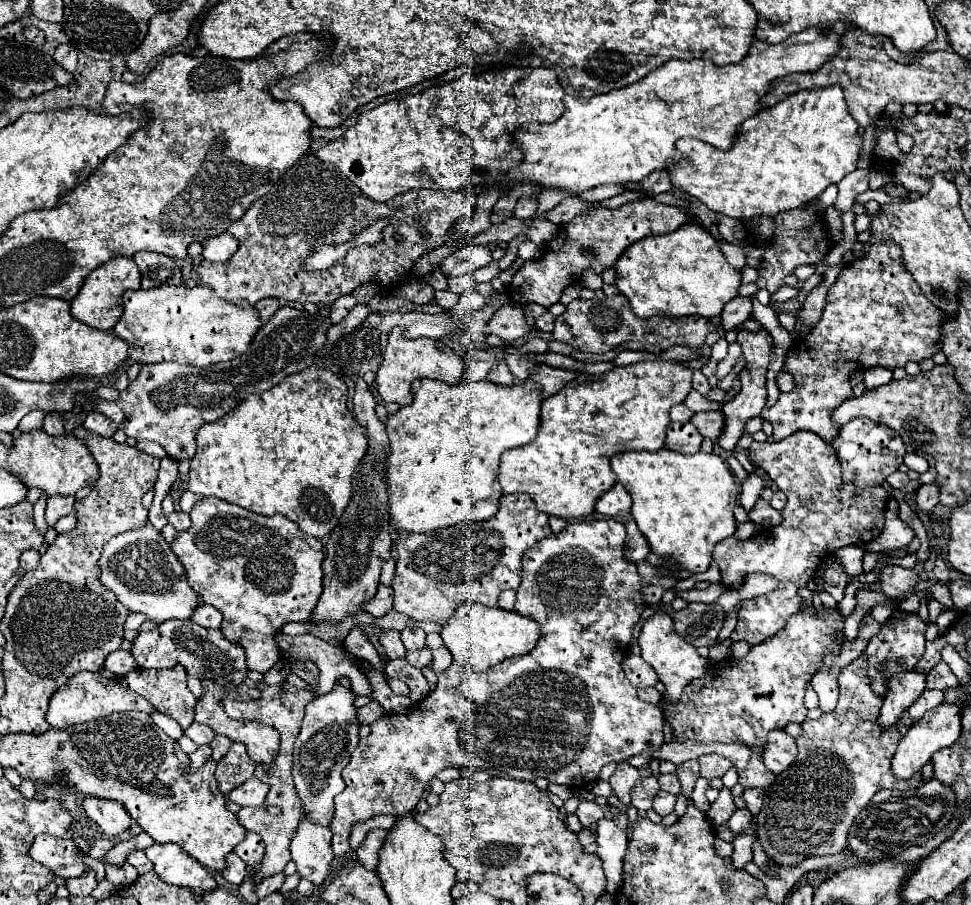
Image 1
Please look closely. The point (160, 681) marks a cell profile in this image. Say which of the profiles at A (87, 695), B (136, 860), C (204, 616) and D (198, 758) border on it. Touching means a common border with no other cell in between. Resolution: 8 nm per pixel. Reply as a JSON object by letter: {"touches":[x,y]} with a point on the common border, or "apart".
{"A":{"touches":[140,694]},"B":"apart","C":"apart","D":"apart"}

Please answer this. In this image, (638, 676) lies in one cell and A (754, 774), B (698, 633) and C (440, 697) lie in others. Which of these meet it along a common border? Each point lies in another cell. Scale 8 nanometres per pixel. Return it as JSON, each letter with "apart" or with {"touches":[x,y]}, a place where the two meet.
{"A":"apart","B":"apart","C":{"touches":[625,675]}}

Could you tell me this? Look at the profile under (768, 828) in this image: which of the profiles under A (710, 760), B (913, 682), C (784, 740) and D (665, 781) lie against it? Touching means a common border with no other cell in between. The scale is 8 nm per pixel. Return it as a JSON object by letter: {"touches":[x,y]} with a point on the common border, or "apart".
{"A":"apart","B":{"touches":[879,715]},"C":{"touches":[794,758]},"D":"apart"}

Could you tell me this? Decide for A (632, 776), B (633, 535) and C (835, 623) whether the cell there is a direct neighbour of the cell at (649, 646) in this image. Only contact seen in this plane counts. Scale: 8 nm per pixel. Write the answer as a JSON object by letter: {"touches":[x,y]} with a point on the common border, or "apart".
{"A":"apart","B":"apart","C":{"touches":[684,687]}}

